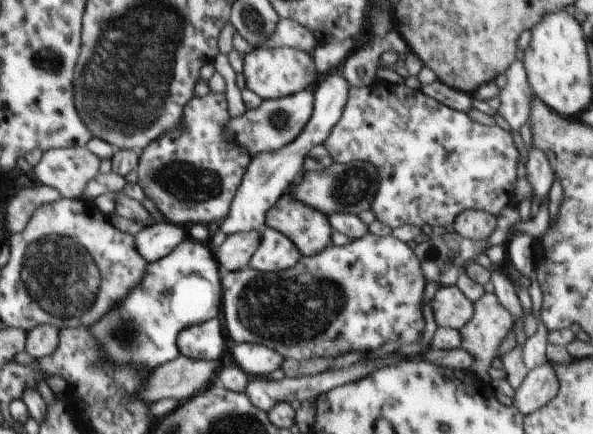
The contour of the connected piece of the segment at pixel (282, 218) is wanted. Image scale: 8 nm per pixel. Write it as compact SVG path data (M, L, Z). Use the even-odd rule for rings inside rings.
M292 187L286 190L276 202L276 205L268 211L265 226L278 230L289 237L302 256L313 256L322 253L322 250L325 250L332 243L330 237L333 229L329 219L322 212L296 201L291 196L291 189Z

